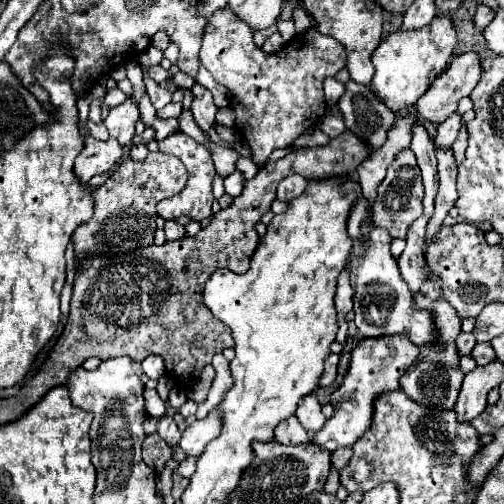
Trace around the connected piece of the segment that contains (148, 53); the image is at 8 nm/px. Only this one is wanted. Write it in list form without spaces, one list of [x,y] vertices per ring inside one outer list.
[[[150,45],[146,50],[138,53],[138,61],[142,64],[142,69],[146,70],[158,62],[161,62],[163,59],[163,52],[159,49],[154,49],[152,45]]]

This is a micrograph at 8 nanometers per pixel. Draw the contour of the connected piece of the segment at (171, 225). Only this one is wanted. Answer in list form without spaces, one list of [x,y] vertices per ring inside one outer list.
[[[166,222],[164,224],[164,232],[166,232],[166,238],[168,240],[176,240],[176,238],[182,238],[186,234],[184,226],[178,224],[178,222]]]

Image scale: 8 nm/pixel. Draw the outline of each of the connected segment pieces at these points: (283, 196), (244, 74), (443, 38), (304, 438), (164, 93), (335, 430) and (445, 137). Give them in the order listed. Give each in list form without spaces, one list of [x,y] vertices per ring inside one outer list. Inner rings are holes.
[[[292,174],[292,176],[286,176],[280,184],[278,184],[278,200],[294,200],[298,198],[304,190],[306,190],[308,182],[300,176],[300,174]]]
[[[228,8],[216,10],[210,26],[206,28],[204,42],[200,48],[200,62],[206,66],[206,70],[214,76],[218,84],[230,90],[230,108],[236,114],[236,128],[242,136],[242,140],[250,146],[250,160],[260,168],[266,164],[268,156],[276,148],[286,148],[292,144],[300,134],[304,134],[306,128],[312,128],[326,112],[324,102],[324,90],[322,80],[326,76],[334,76],[344,64],[346,64],[346,52],[338,40],[332,36],[324,36],[318,32],[318,28],[310,28],[298,36],[294,36],[282,50],[276,54],[266,54],[260,48],[254,46],[252,30],[246,26],[246,22],[238,20]]]
[[[436,16],[428,26],[414,32],[394,32],[380,42],[372,54],[376,74],[372,88],[386,108],[394,114],[410,108],[432,86],[436,76],[446,68],[448,58],[456,46],[456,30],[448,16]]]
[[[290,416],[286,418],[284,422],[280,422],[274,430],[274,436],[280,444],[284,446],[298,446],[298,444],[306,444],[310,442],[310,436],[308,432],[302,428],[302,424],[298,422],[296,416]]]
[[[144,75],[144,83],[150,100],[156,110],[159,110],[172,101],[172,92],[162,84],[156,83],[149,76]]]
[[[384,336],[384,338],[366,338],[356,344],[352,350],[352,362],[344,384],[330,396],[330,404],[334,406],[334,416],[324,424],[324,428],[314,434],[312,444],[318,448],[326,448],[334,452],[340,446],[352,446],[372,424],[372,400],[386,392],[396,390],[398,378],[404,370],[416,362],[418,346],[406,340],[408,336]]]
[[[454,112],[454,116],[450,116],[448,120],[444,120],[444,122],[438,126],[438,134],[436,134],[436,138],[434,138],[434,144],[440,146],[440,148],[452,146],[454,140],[456,140],[456,136],[458,136],[460,122],[462,122],[462,114],[460,114],[460,112]]]

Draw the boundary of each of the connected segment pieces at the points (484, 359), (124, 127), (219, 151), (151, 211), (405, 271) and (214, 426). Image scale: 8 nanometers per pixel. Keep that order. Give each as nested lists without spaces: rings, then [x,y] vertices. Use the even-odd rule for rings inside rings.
[[[490,342],[476,344],[474,350],[472,350],[472,356],[474,356],[474,360],[478,362],[478,366],[486,366],[486,364],[490,364],[490,362],[496,360],[496,356],[494,356],[494,348],[490,346]]]
[[[128,98],[126,102],[110,110],[110,114],[104,120],[104,126],[108,128],[112,138],[116,138],[122,146],[128,146],[134,136],[134,126],[138,118],[140,118],[138,106]]]
[[[214,144],[212,148],[212,158],[214,158],[214,168],[216,168],[216,174],[220,178],[226,178],[230,172],[236,170],[234,162],[238,160],[238,152],[234,148],[226,148],[226,146],[218,146]]]
[[[150,152],[144,162],[122,160],[122,170],[112,172],[112,176],[98,188],[90,188],[94,198],[94,216],[78,226],[72,234],[72,244],[76,260],[82,262],[88,256],[102,256],[108,252],[132,252],[154,244],[156,232],[156,204],[168,196],[178,194],[188,180],[184,164],[162,152]]]
[[[420,216],[418,220],[412,222],[412,226],[408,228],[408,236],[406,236],[406,248],[398,258],[400,274],[406,280],[412,294],[418,294],[422,284],[430,280],[430,272],[428,272],[426,260],[424,260],[426,224],[428,224],[426,216]]]
[[[212,410],[204,420],[194,420],[188,424],[188,428],[182,432],[182,438],[178,446],[188,456],[200,456],[202,450],[210,440],[214,440],[220,434],[220,410]]]

